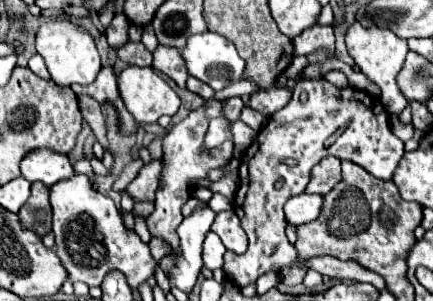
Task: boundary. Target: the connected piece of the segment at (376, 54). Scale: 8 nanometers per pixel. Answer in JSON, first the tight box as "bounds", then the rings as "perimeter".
{"bounds":[345,21,409,115],"perimeter":[[[357,21],[349,27],[347,37],[345,37],[349,55],[355,59],[355,63],[359,65],[361,73],[367,75],[379,89],[381,89],[381,103],[389,114],[399,115],[405,107],[407,107],[407,99],[401,95],[395,77],[403,67],[405,55],[409,51],[407,41],[405,39],[397,39],[397,35],[389,29],[381,29],[381,27],[361,27]]]}

